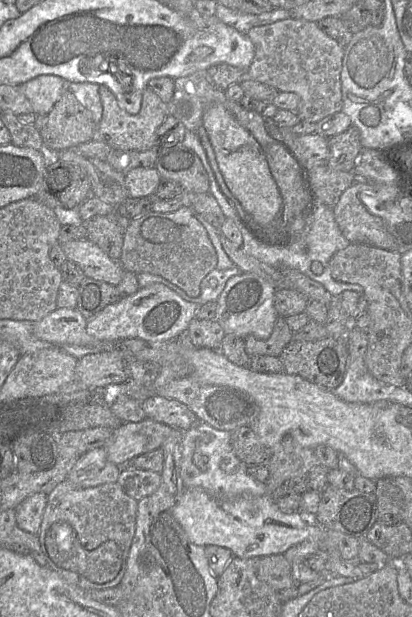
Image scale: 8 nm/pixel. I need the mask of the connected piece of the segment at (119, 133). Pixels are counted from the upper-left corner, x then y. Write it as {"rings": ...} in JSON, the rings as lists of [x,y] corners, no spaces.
{"rings":[[[99,85],[99,95],[102,103],[102,117],[97,124],[97,137],[112,149],[145,151],[150,149],[155,143],[158,129],[164,122],[167,112],[162,100],[147,87],[143,92],[140,111],[133,115],[120,108],[118,101],[112,91]]]}

